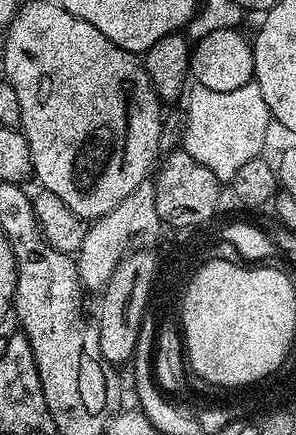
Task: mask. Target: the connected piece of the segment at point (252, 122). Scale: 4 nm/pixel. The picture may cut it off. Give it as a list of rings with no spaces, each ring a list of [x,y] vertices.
[[[254,81],[241,85],[241,89],[233,89],[229,93],[217,93],[213,89],[205,89],[198,85],[192,86],[187,99],[187,128],[183,131],[182,150],[193,157],[193,161],[201,161],[209,173],[213,173],[221,181],[229,181],[241,165],[260,158],[263,142],[267,139],[267,130],[273,127],[271,110],[265,105],[265,97],[261,97],[261,89]]]

